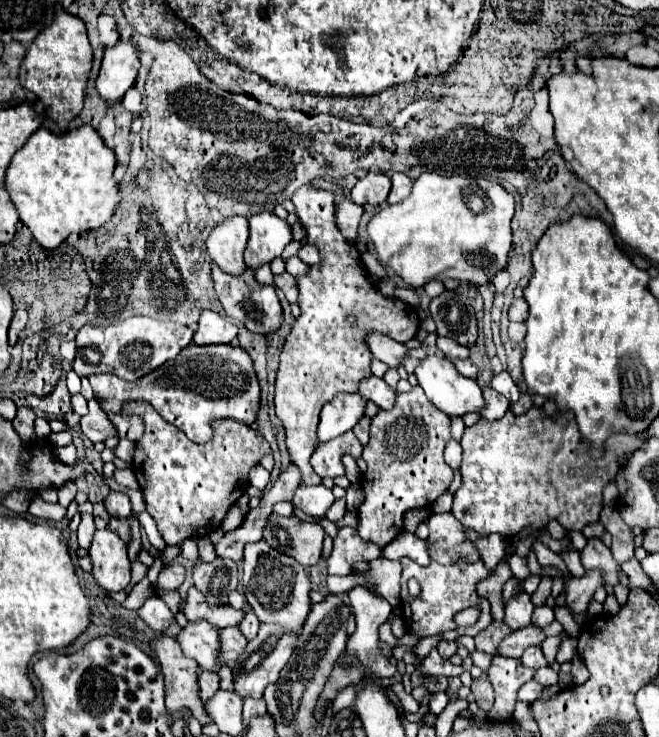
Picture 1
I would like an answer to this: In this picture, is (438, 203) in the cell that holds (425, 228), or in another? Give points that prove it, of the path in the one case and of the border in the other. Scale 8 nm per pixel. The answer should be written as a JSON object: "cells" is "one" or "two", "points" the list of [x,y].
{"cells":"one","points":[[430,216]]}

